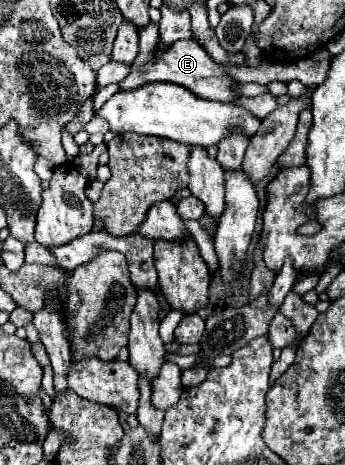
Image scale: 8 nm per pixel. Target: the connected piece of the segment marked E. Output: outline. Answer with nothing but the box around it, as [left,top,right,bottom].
[118,23,240,103]

